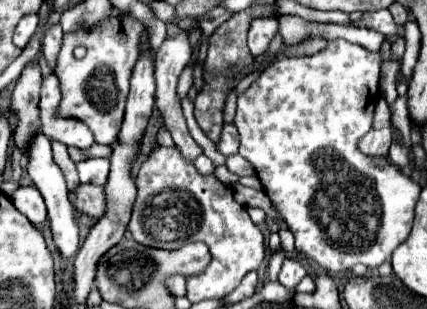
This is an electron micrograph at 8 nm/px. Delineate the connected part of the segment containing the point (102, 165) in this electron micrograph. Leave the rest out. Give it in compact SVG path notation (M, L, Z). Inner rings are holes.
M91 158L77 164L81 182L93 182L95 186L105 186L109 176L109 160L105 158Z

